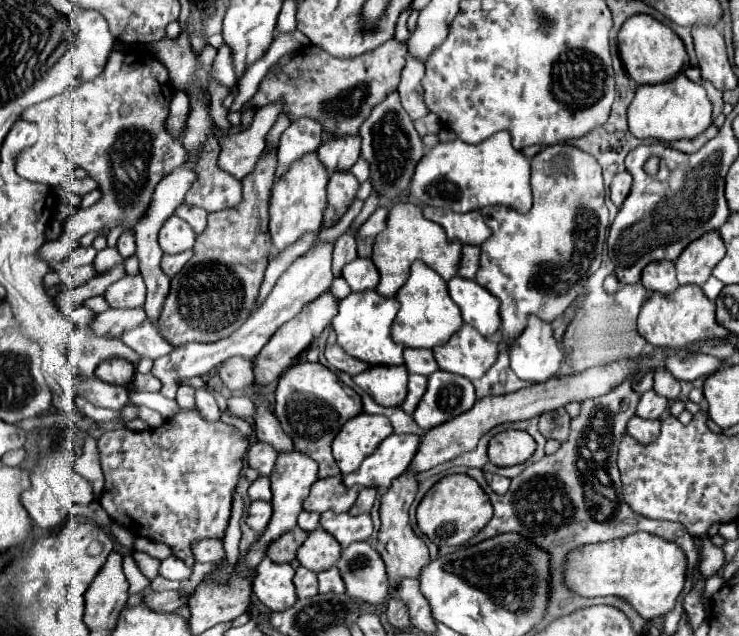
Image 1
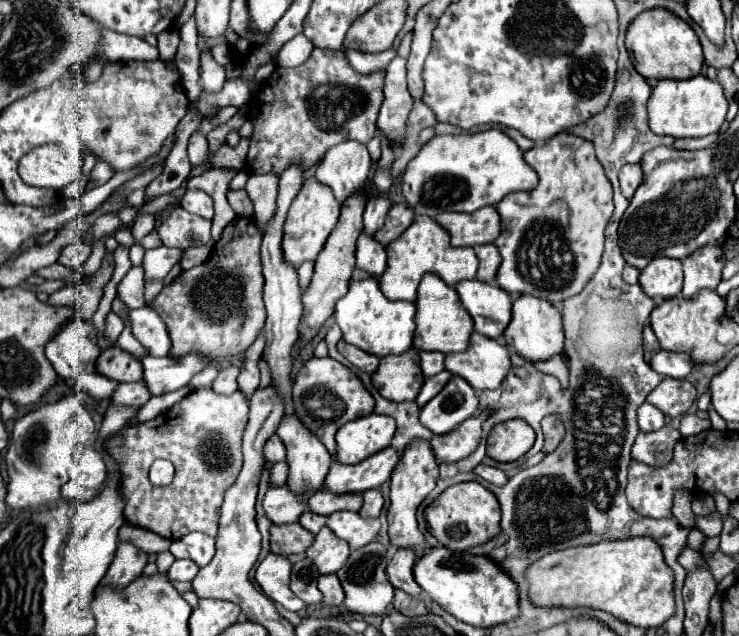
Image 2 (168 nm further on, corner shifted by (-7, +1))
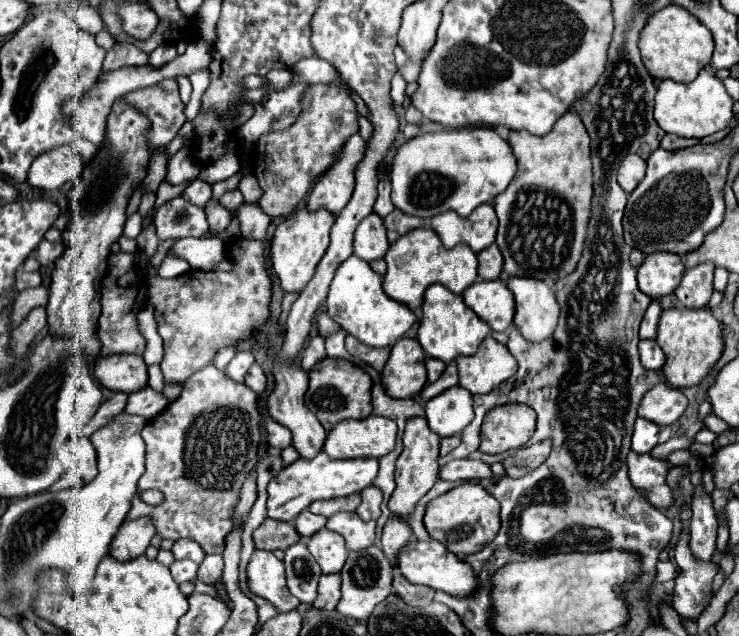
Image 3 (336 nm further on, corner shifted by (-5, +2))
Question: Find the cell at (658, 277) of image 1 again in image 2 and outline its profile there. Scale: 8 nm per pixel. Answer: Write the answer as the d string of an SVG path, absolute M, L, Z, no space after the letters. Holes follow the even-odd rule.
M655 257L639 277L639 285L649 297L657 299L673 299L681 293L683 287L683 271L679 259Z

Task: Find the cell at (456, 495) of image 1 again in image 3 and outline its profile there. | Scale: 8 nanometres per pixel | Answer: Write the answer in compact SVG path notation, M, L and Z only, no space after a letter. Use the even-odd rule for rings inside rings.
M461 484L443 496L431 500L425 510L425 528L431 538L439 540L449 552L457 556L467 556L479 552L485 544L489 544L499 532L499 502L479 484Z

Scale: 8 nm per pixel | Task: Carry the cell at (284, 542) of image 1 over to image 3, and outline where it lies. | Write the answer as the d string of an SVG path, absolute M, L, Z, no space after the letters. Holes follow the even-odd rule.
M267 518L255 532L253 532L255 546L259 550L287 550L289 546L297 544L301 540L299 532L291 522L283 520L271 520Z

